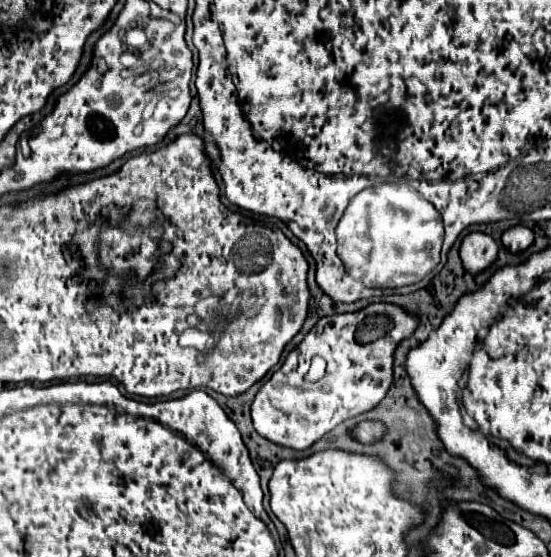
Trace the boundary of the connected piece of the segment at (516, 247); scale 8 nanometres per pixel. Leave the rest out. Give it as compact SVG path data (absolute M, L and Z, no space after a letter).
M510 227L504 235L502 235L502 243L508 251L512 253L520 253L524 249L528 249L534 243L534 233L528 227Z

